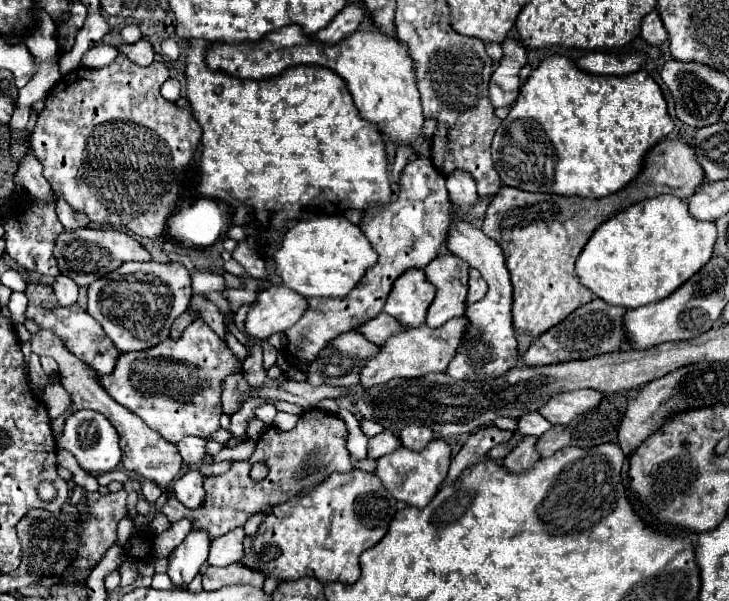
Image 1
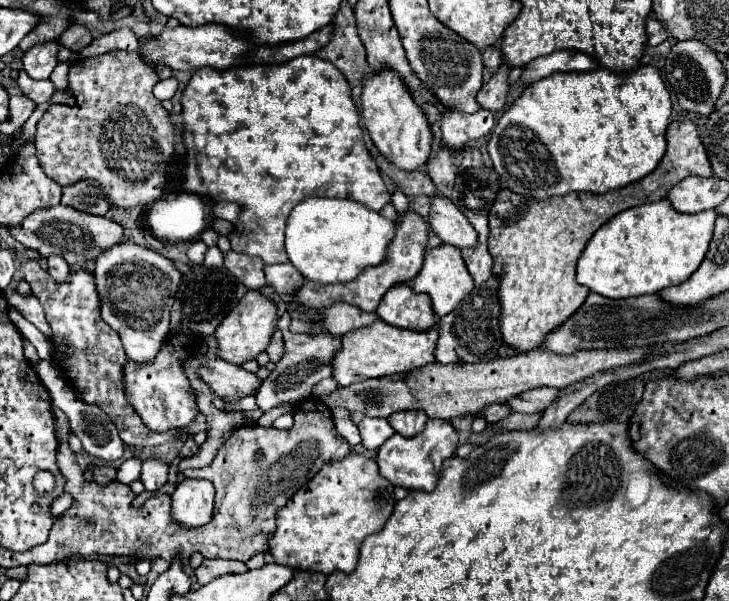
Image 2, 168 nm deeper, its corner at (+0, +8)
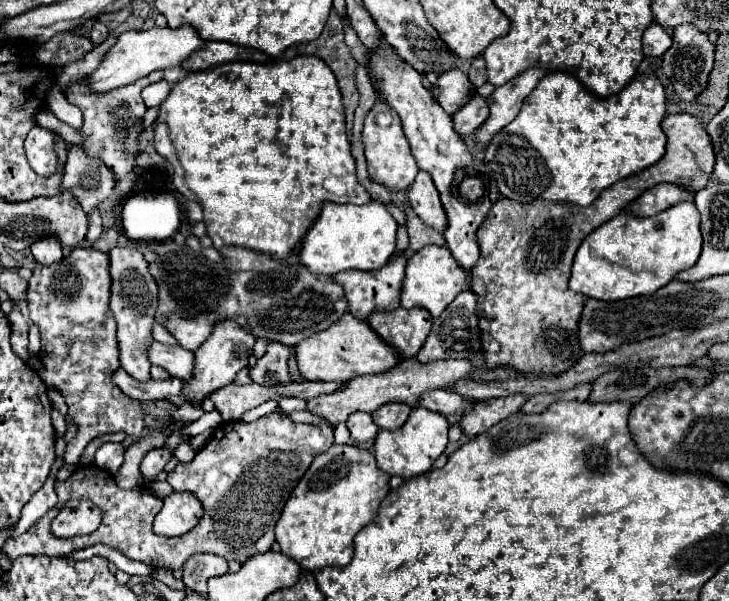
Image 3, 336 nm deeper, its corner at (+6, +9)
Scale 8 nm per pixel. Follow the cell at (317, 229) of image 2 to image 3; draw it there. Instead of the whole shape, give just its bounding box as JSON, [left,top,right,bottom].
[300,201,396,275]

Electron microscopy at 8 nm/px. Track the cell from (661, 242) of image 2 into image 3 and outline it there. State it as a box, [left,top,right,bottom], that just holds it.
[568,201,700,301]

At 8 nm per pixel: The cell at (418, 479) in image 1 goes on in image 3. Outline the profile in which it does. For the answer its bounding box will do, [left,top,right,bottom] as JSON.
[374,407,450,479]

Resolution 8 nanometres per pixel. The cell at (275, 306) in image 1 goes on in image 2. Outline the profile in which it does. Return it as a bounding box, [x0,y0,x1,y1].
[216,290,278,366]

